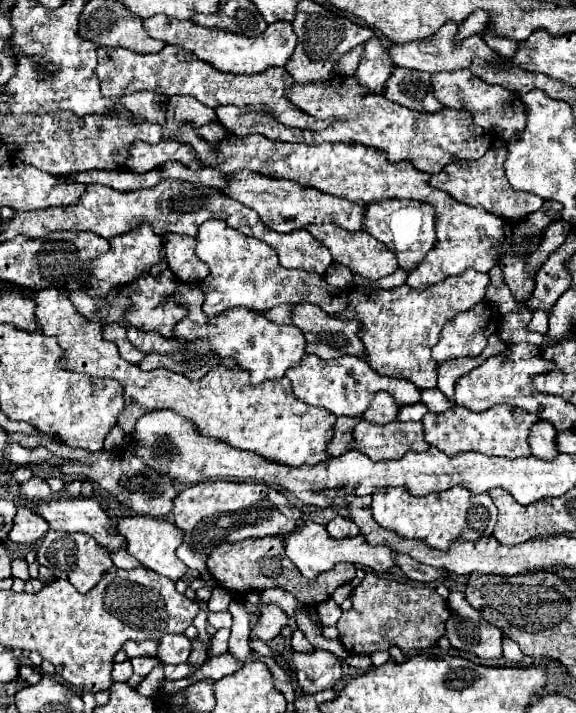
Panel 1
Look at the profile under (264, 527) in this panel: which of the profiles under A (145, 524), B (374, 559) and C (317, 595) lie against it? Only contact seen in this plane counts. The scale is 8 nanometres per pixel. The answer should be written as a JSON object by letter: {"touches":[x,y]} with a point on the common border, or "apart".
{"A":{"touches":[179,545]},"B":{"touches":[292,530]},"C":{"touches":[234,542]}}

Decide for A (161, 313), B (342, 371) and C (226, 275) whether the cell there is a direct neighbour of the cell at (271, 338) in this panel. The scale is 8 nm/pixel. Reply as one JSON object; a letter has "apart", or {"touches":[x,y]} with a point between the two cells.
{"A":{"touches":[179,304]},"B":{"touches":[295,365]},"C":{"touches":[222,312]}}

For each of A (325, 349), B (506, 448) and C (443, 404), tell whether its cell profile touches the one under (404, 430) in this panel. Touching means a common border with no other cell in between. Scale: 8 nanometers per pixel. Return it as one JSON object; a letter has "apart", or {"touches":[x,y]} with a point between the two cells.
{"A":"apart","B":{"touches":[424,434]},"C":"apart"}

